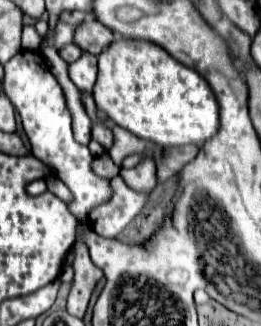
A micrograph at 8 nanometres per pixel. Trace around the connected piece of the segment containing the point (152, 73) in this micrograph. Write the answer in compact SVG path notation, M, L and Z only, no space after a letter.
M112 41L98 55L98 79L92 95L98 109L116 125L162 147L202 145L218 131L218 103L206 79L150 41Z

